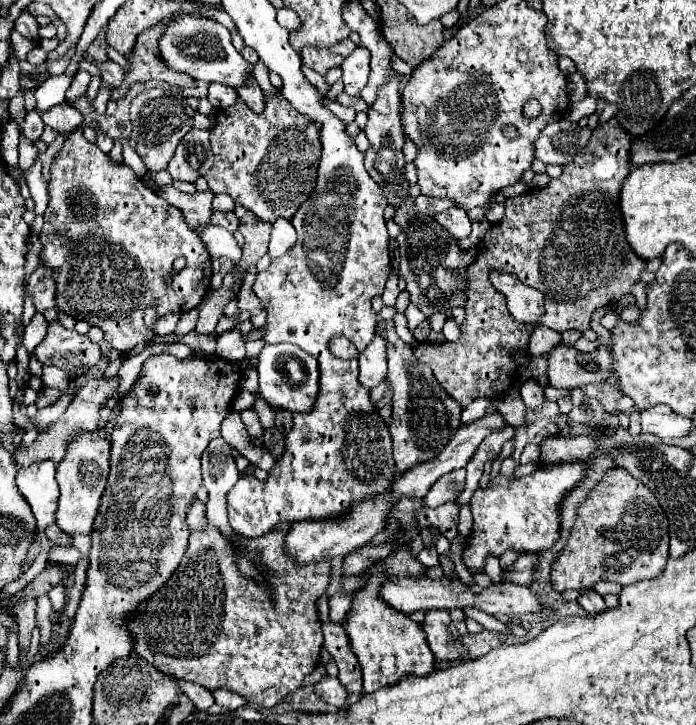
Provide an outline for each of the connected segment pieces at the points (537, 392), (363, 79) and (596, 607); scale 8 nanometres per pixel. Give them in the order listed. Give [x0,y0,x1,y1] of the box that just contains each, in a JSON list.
[[519,380,545,409],[341,46,371,96],[577,590,607,614]]

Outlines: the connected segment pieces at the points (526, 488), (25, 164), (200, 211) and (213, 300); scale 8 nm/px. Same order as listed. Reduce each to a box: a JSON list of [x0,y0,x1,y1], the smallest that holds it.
[[463,462,587,574],[19,136,37,172],[157,186,213,228],[197,272,235,334]]

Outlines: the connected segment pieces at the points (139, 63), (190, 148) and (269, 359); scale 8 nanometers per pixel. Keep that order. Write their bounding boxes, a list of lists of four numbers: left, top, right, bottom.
[[111,22,195,100],[167,130,213,182],[259,346,319,412]]

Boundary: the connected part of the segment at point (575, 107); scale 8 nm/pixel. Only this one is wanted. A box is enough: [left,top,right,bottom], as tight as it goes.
[569,96,597,122]

